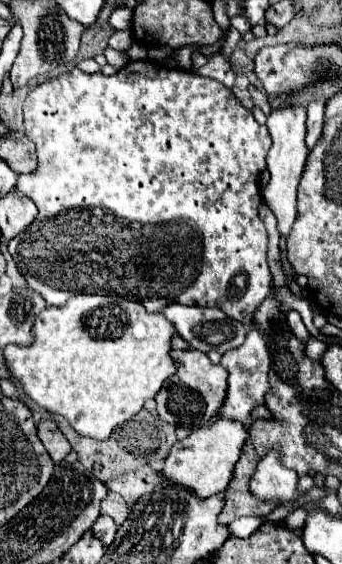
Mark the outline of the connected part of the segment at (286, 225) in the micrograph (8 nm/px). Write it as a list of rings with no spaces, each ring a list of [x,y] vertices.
[[[284,106],[284,108],[276,108],[268,114],[268,122],[266,122],[270,134],[272,134],[272,148],[270,154],[266,158],[268,162],[268,172],[270,172],[270,182],[268,186],[262,190],[264,202],[268,204],[268,208],[276,214],[278,218],[278,230],[282,236],[286,236],[296,220],[296,190],[298,190],[298,182],[308,158],[308,146],[306,146],[306,110],[302,106]]]

